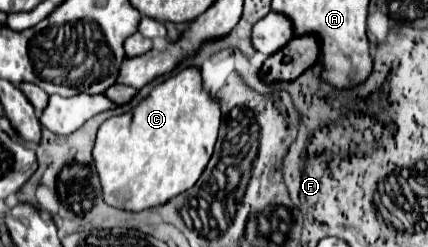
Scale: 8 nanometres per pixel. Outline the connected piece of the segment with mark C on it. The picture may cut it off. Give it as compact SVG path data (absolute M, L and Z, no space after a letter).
M184 68L154 86L152 94L134 110L108 118L92 150L102 198L108 206L142 212L162 206L196 184L218 138L220 106L202 88L196 68Z

